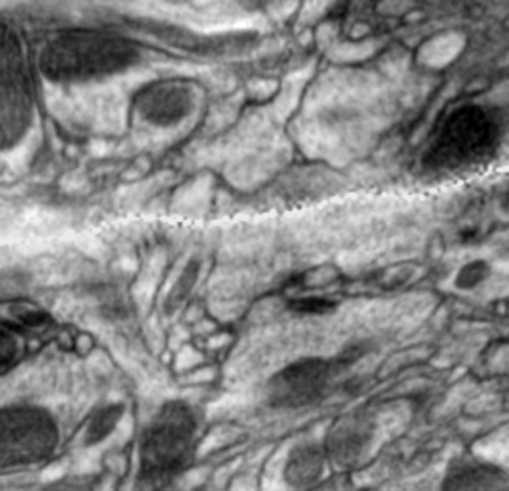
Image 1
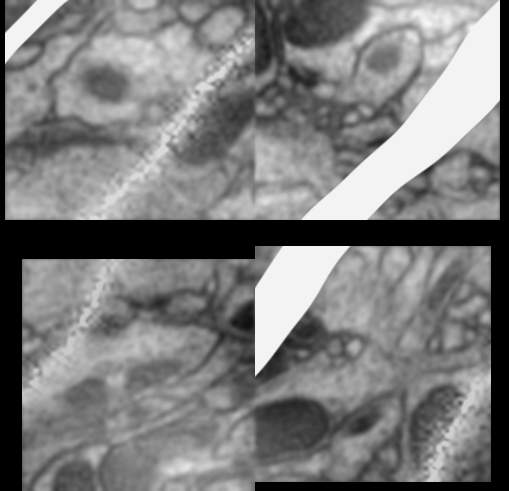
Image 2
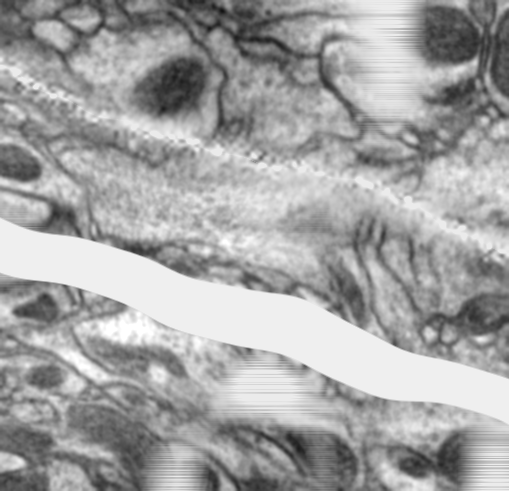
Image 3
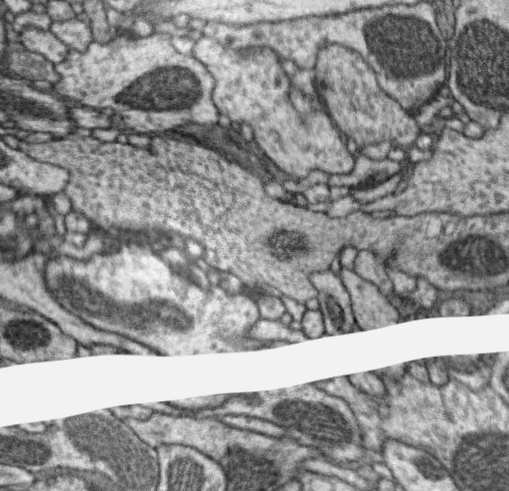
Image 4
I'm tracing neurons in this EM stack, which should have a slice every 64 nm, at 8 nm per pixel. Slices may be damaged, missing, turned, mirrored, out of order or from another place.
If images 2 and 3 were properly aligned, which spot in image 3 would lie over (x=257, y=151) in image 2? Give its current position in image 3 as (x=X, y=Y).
(x=504, y=179)

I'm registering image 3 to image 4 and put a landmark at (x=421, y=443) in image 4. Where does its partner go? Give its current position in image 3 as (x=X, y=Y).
(x=411, y=445)

